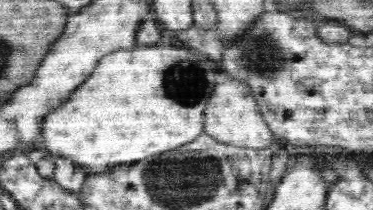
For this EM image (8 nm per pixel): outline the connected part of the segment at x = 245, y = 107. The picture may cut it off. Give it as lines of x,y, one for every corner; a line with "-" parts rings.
233,79
215,85
204,112
204,132
219,142
253,149
269,147
274,136
263,120
251,87

